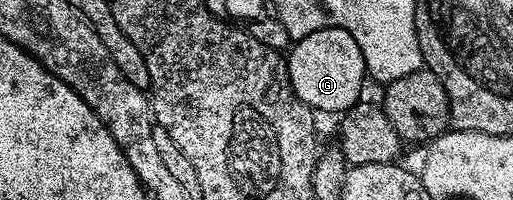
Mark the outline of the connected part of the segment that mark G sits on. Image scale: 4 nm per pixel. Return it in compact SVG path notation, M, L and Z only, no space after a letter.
M325 25L318 31L301 35L297 40L286 56L289 80L297 97L320 114L341 114L359 103L368 73L354 33L341 25Z

